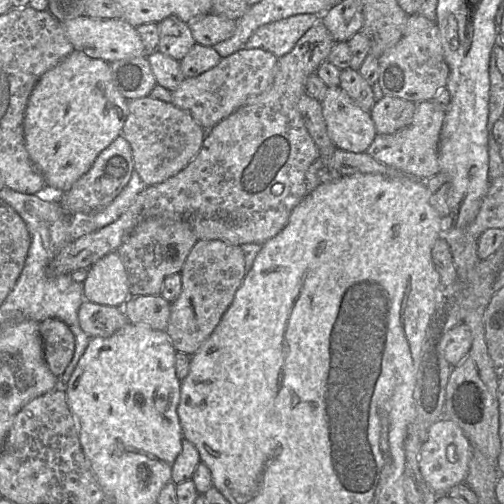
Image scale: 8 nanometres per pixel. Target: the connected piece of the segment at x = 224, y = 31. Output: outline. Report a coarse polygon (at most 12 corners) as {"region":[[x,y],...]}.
{"region":[[207,13],[187,23],[195,43],[230,38],[236,21]]}

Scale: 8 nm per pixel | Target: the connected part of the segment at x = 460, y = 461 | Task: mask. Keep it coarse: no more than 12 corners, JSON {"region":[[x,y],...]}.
{"region":[[454,421],[428,428],[419,470],[437,496],[464,483],[472,447]]}

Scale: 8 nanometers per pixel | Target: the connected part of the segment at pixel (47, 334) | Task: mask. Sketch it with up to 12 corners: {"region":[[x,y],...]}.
{"region":[[56,318],[39,322],[45,361],[60,377],[73,357],[74,336]]}

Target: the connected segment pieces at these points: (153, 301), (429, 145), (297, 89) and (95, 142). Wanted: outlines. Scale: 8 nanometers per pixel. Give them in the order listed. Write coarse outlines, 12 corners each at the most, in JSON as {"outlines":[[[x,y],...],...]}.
{"outlines":[[[160,294],[129,297],[129,322],[164,331],[171,303]],[[416,102],[411,122],[376,134],[376,161],[416,179],[441,170],[446,111]],[[316,22],[183,170],[64,247],[90,268],[149,218],[263,245],[320,150],[298,104],[335,43]],[[74,51],[25,110],[26,150],[63,193],[121,136],[110,64]]]}

